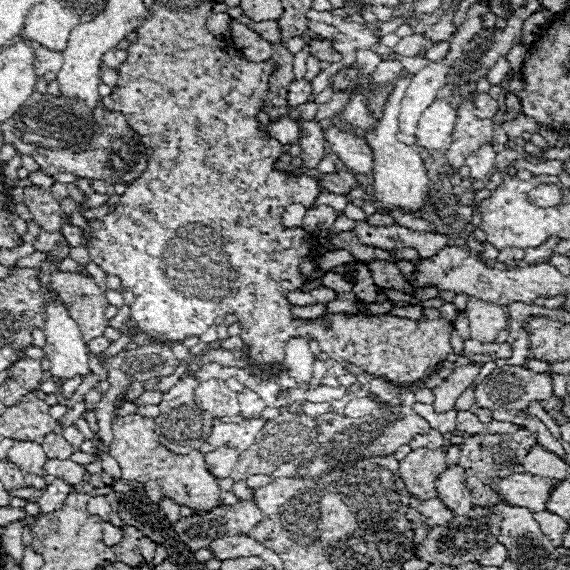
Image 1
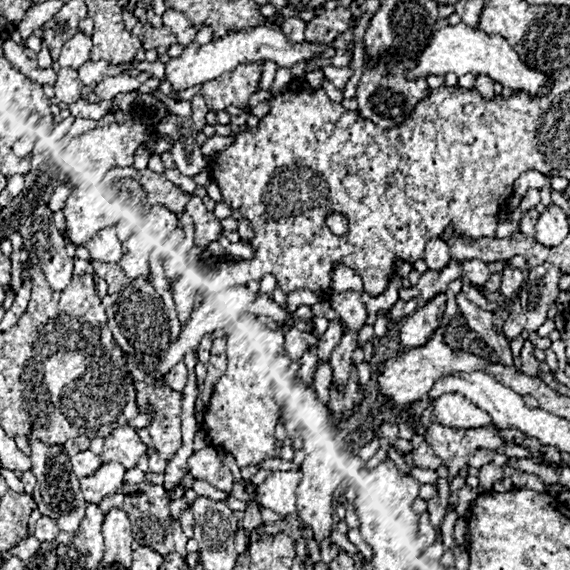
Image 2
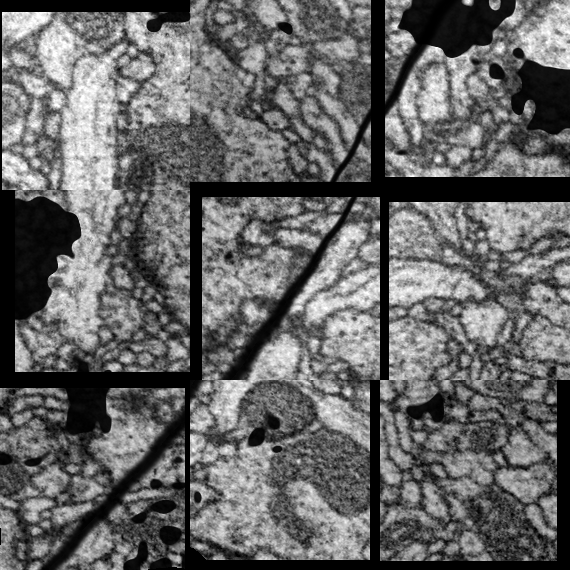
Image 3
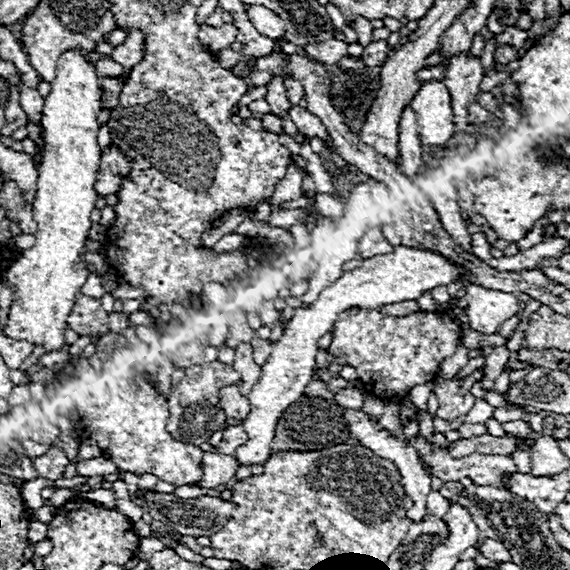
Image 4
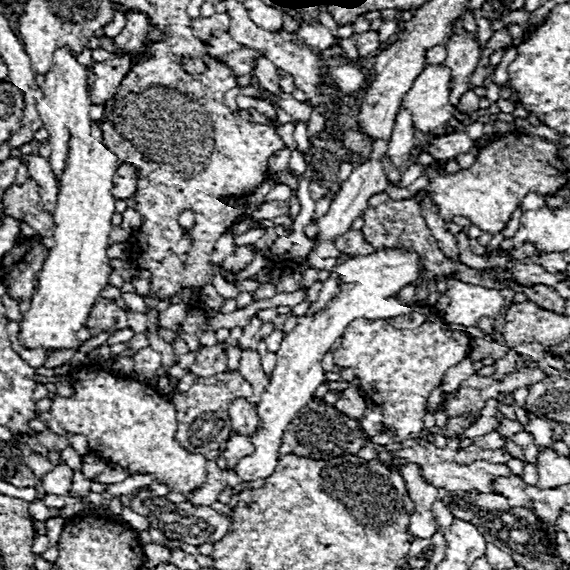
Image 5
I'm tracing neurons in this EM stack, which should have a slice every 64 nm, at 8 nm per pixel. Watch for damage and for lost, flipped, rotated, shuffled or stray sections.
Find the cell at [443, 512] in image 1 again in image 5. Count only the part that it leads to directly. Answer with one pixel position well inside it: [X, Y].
[443, 517]

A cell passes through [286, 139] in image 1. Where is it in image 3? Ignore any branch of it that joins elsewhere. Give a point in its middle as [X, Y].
[274, 118]

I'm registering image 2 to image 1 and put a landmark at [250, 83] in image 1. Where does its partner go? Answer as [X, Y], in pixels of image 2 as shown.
[475, 220]

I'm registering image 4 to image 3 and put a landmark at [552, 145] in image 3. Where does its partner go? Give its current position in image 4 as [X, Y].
[562, 160]

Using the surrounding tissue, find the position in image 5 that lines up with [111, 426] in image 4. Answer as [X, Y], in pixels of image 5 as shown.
[116, 437]

